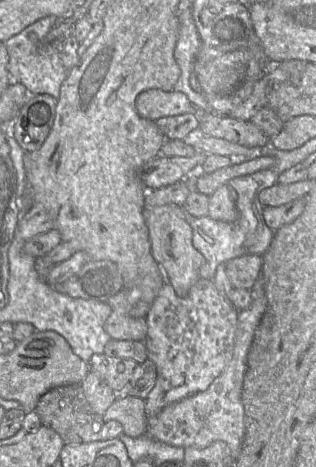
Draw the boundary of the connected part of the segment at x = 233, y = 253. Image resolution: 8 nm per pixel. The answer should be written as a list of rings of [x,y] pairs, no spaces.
[[[275,159],[275,165],[270,169],[261,170],[251,175],[236,177],[229,181],[227,185],[231,186],[237,193],[235,204],[239,212],[239,217],[235,222],[224,222],[215,220],[212,219],[209,215],[204,217],[195,217],[191,214],[186,214],[186,220],[193,230],[193,246],[199,252],[201,252],[206,260],[199,270],[199,275],[201,278],[214,279],[217,267],[220,264],[226,264],[231,259],[248,254],[257,254],[263,257],[263,254],[268,250],[273,239],[274,231],[265,223],[262,214],[263,206],[259,201],[258,195],[263,189],[277,184],[279,174],[275,171],[276,169],[277,162]]]

